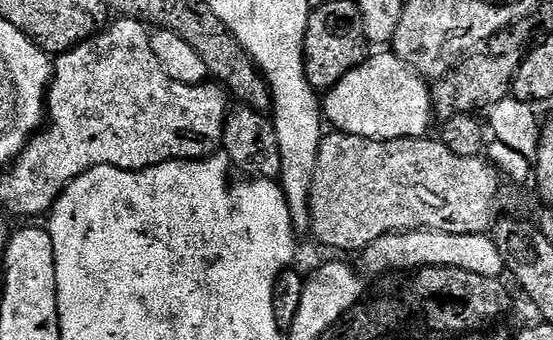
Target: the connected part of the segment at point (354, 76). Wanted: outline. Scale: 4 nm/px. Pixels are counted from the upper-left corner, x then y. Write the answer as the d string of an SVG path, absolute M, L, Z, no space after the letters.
M394 53L369 54L342 81L328 88L322 99L322 114L335 130L367 139L423 139L434 124L432 93L423 75Z

